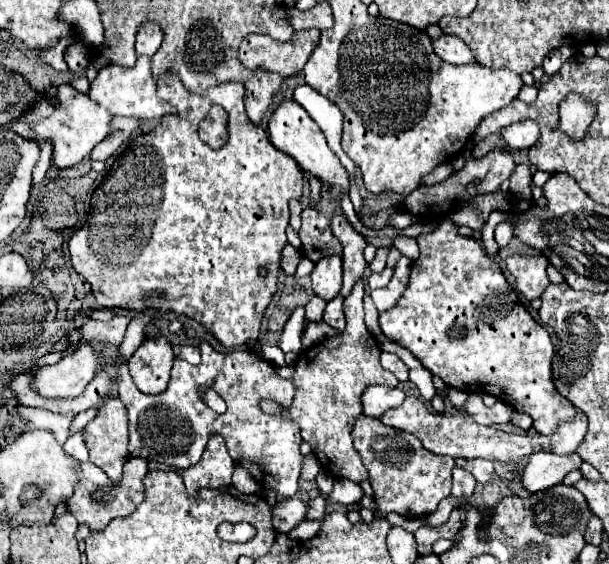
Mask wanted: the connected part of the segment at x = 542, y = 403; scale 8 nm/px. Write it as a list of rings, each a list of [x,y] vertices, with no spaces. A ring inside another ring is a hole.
[[[450,218],[440,220],[434,232],[420,234],[418,246],[420,258],[412,262],[406,292],[394,308],[380,314],[382,332],[390,340],[408,348],[422,366],[440,376],[446,386],[468,394],[492,394],[498,400],[512,404],[514,410],[528,414],[534,420],[534,430],[542,436],[552,434],[560,422],[572,420],[576,416],[574,406],[562,398],[552,384],[554,346],[550,334],[518,302],[518,296],[506,282],[500,264],[490,258],[474,238],[460,236],[458,226]]]

